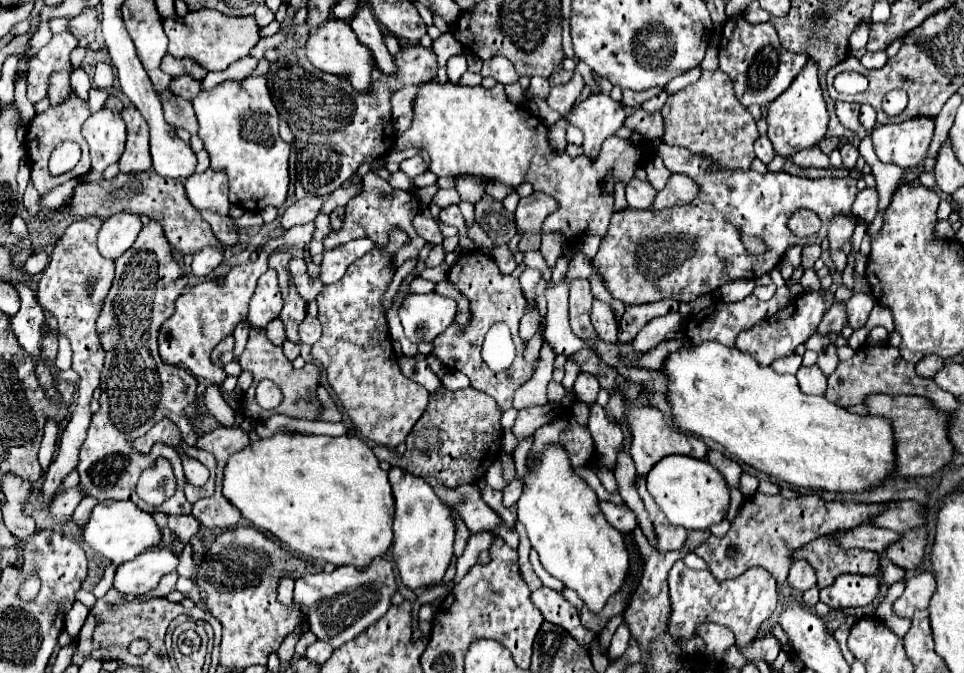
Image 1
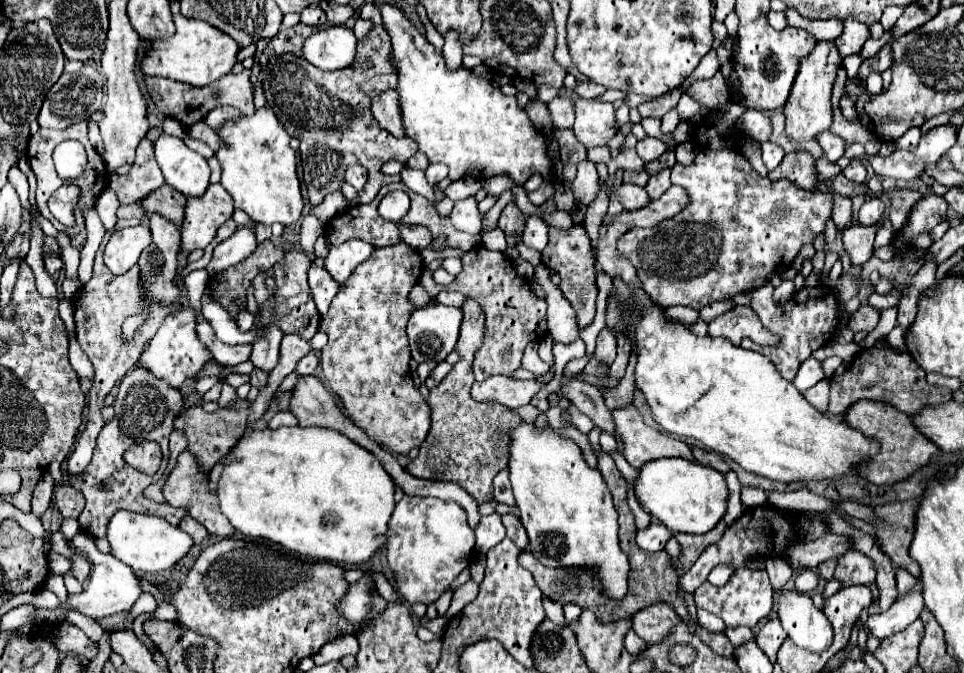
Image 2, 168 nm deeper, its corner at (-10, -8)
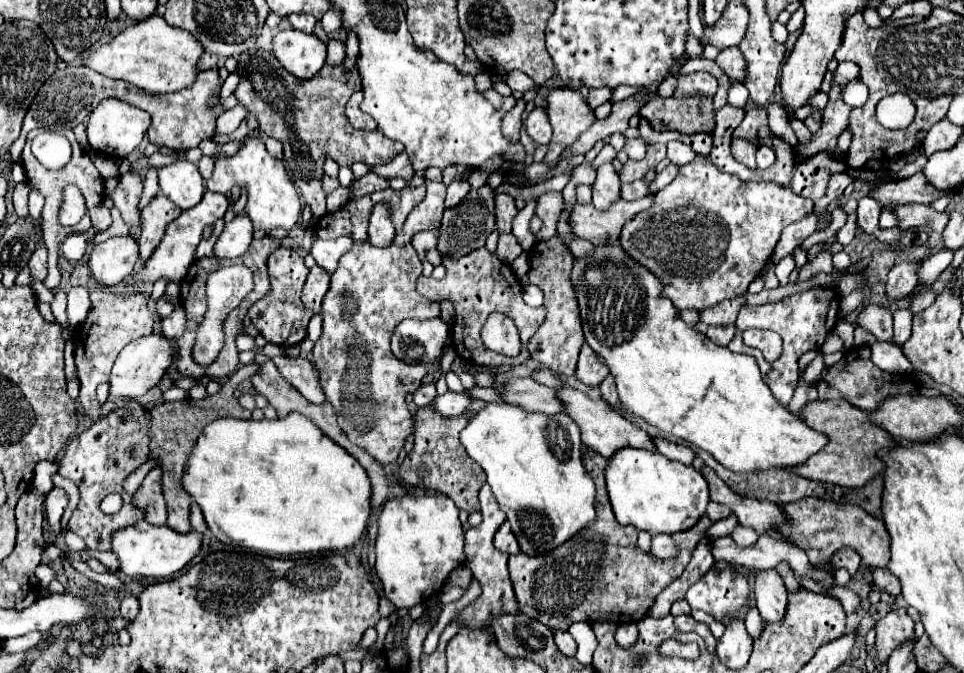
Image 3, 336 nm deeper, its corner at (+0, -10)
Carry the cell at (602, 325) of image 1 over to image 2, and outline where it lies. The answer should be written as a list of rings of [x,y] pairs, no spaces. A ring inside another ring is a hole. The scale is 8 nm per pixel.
[[[602,328],[602,332],[598,334],[598,342],[596,342],[596,352],[594,356],[604,362],[604,364],[612,364],[616,358],[616,336],[612,334],[610,328]]]

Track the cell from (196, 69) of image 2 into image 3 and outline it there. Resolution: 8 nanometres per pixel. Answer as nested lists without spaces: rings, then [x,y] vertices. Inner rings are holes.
[[[150,16],[128,26],[112,42],[84,56],[82,66],[102,76],[130,82],[150,94],[164,94],[182,90],[196,80],[196,62],[202,52],[204,48],[186,30],[168,26],[162,16]]]

